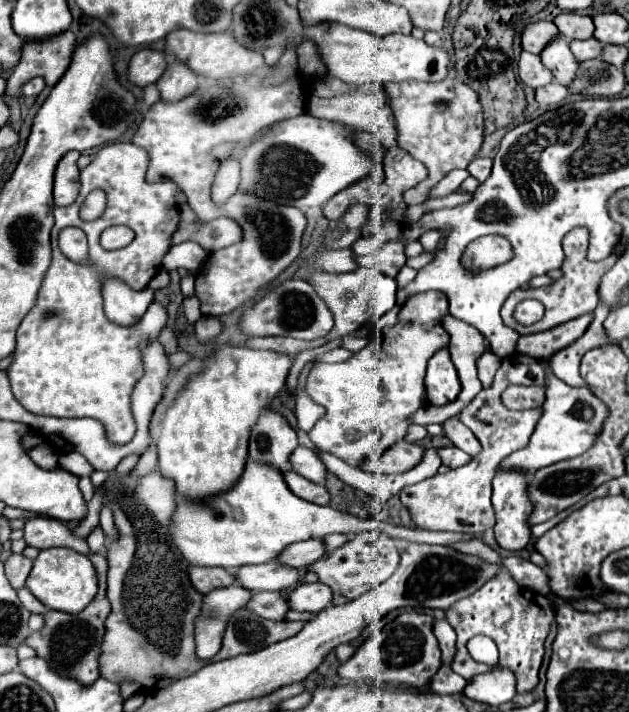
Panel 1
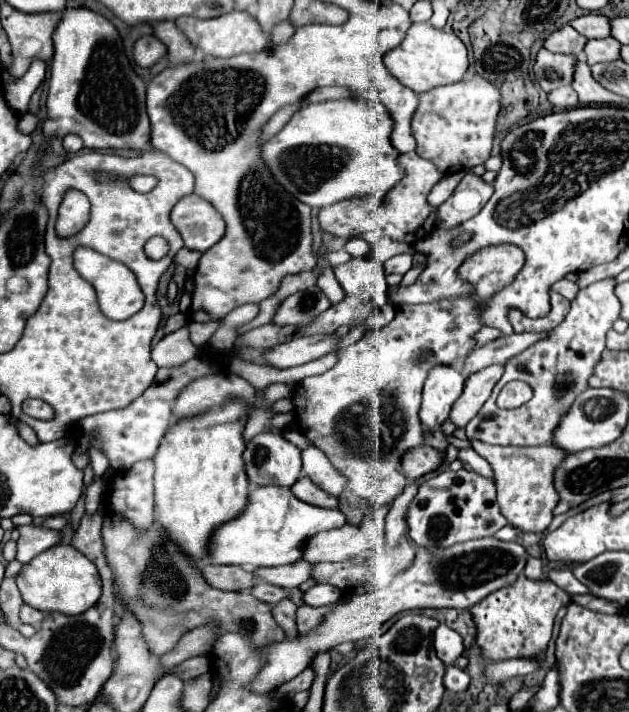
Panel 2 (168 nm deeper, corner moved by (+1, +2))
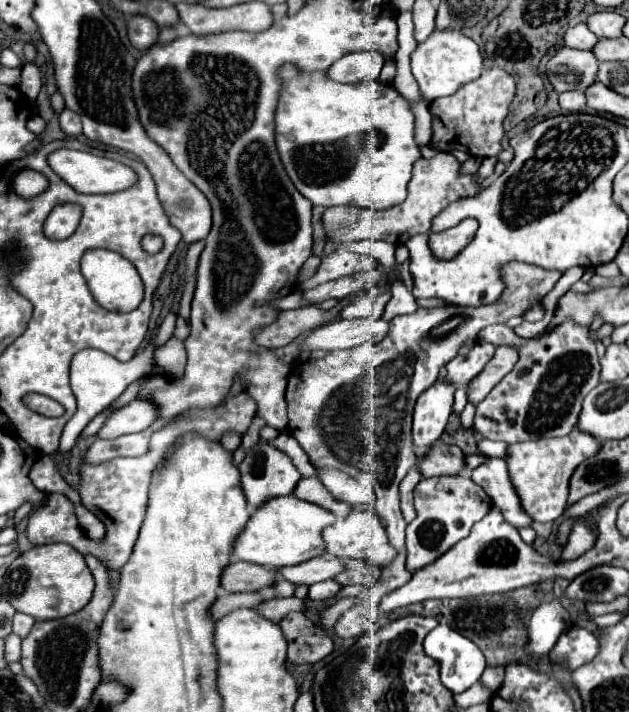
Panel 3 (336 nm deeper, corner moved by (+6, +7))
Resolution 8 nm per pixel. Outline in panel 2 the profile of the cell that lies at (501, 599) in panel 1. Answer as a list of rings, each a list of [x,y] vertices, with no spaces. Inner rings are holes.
[[[520,575],[518,583],[514,583],[514,587],[504,587],[502,591],[494,591],[486,599],[482,599],[482,603],[476,603],[474,607],[470,607],[474,621],[478,625],[476,639],[484,651],[484,657],[496,661],[496,659],[516,659],[516,657],[526,657],[526,655],[542,655],[546,651],[546,645],[552,635],[554,617],[560,607],[568,605],[568,601],[570,601],[568,593],[562,591],[560,587],[556,587],[552,581],[548,581],[548,579],[536,581],[536,579],[528,579],[526,575]]]

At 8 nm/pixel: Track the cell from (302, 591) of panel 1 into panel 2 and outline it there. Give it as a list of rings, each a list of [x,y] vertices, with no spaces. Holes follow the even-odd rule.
[[[316,583],[314,587],[310,587],[304,593],[304,603],[312,605],[312,607],[322,607],[322,605],[336,603],[340,597],[342,597],[342,591],[338,591],[338,587]]]

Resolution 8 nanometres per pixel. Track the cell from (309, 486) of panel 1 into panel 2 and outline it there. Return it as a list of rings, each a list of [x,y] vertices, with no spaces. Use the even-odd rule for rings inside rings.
[[[302,477],[298,483],[294,483],[292,493],[304,503],[310,503],[310,505],[316,505],[316,507],[326,507],[326,509],[338,509],[338,499],[332,497],[332,495],[326,495],[308,477]]]

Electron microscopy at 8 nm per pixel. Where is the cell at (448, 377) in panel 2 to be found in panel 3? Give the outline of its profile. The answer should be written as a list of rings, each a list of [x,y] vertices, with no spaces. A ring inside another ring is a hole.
[[[437,380],[425,390],[415,404],[413,414],[413,444],[415,448],[431,446],[445,430],[453,408],[455,386]]]

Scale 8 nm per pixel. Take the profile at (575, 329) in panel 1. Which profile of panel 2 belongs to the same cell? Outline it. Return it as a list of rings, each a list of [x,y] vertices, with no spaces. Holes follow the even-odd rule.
[[[512,333],[508,337],[498,337],[482,347],[476,347],[474,351],[470,351],[470,355],[464,359],[464,367],[462,367],[462,375],[468,377],[488,365],[504,365],[508,359],[512,359],[514,355],[518,355],[520,351],[524,351],[526,347],[530,347],[532,343],[536,343],[538,339],[546,337],[548,333]]]

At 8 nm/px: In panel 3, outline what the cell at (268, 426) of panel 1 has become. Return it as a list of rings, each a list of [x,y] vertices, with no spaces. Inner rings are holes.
[[[267,442],[253,444],[253,448],[245,454],[245,460],[239,464],[239,472],[241,472],[243,492],[245,492],[251,508],[257,508],[259,504],[263,504],[265,500],[269,500],[273,496],[291,494],[297,480],[301,478],[301,474],[297,474],[297,470],[293,468],[293,462],[289,462],[289,458],[285,458],[285,454],[281,454],[281,450],[277,450],[275,446],[269,446]]]

